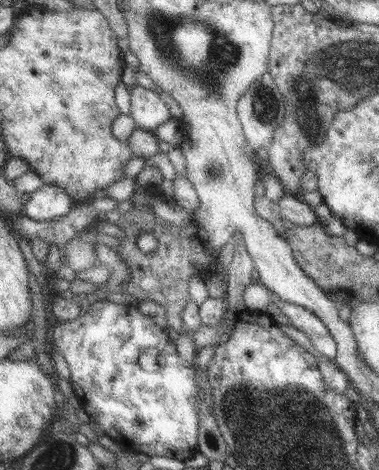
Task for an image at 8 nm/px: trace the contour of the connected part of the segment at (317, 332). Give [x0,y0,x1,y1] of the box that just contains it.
[270,292,337,359]

